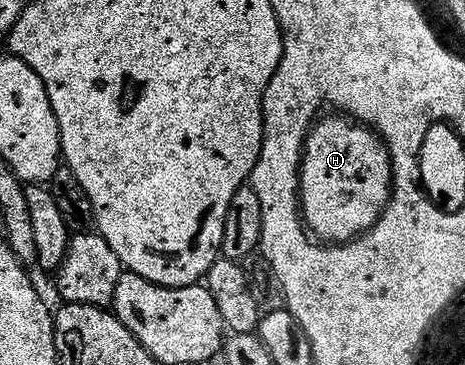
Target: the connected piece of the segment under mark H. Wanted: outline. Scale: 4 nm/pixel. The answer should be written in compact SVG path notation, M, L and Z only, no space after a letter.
M342 111L334 117L338 118L319 121L305 143L299 173L300 210L309 229L326 222L326 246L355 246L382 215L392 184L390 164L395 155L384 148L384 138L379 138L382 130L372 133Z

